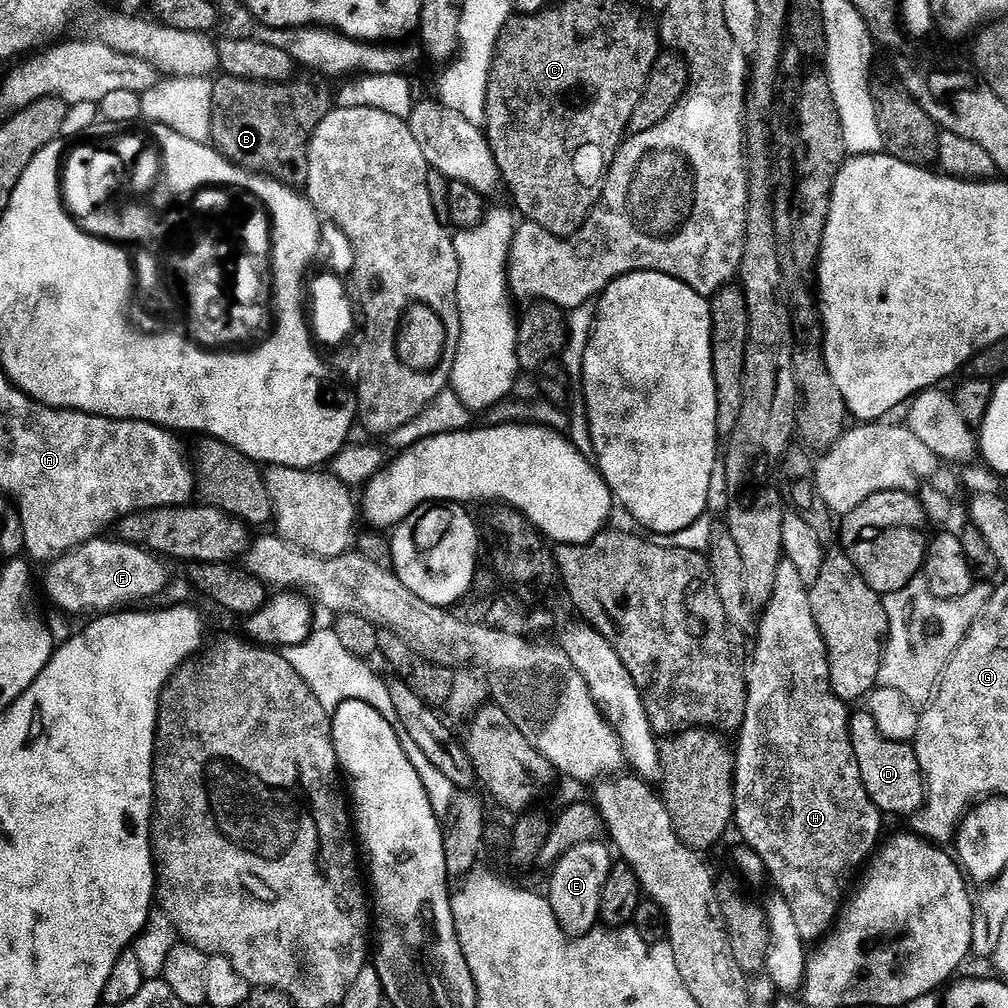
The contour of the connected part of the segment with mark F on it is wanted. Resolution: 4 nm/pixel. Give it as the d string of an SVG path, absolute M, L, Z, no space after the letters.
M115 538L104 539L90 540L47 565L44 592L62 611L72 616L112 614L158 595L168 584L168 572L161 557L133 544L121 544Z

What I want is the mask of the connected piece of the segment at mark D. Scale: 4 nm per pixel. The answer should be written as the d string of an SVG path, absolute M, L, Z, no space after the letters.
M866 710L853 711L848 717L850 742L854 746L854 758L858 758L858 770L866 786L866 794L878 806L881 813L893 812L896 816L911 817L924 806L926 789L924 775L918 766L915 747L886 738L874 726L874 718Z

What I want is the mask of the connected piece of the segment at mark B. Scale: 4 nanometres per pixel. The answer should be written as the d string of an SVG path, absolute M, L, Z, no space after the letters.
M221 75L219 79L214 83L214 110L212 111L211 143L216 151L230 163L245 168L247 172L271 176L272 179L289 186L307 185L308 147L318 126L333 110L334 92L324 84L315 84L312 80L299 80L299 78L269 82Z

